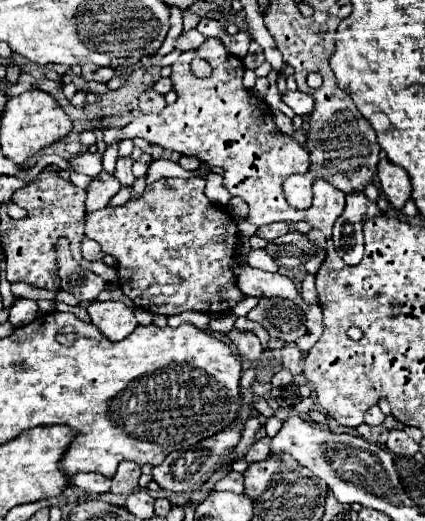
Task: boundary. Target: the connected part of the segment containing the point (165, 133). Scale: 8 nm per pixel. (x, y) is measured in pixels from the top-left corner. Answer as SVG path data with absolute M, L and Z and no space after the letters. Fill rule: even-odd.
M206 38L206 42L196 48L196 50L188 50L188 52L182 52L180 58L172 64L172 82L174 82L174 90L178 92L178 100L172 104L172 106L166 106L160 114L140 114L136 116L130 124L122 126L122 128L104 128L104 144L106 146L112 146L124 138L144 138L146 142L150 144L158 144L166 150L176 150L184 156L196 156L198 160L206 162L208 166L218 166L222 168L226 174L224 174L224 186L228 188L228 192L232 196L238 196L242 198L250 212L248 212L248 222L254 224L254 226L262 226L262 224L270 224L270 222L298 222L302 220L308 222L312 228L328 234L331 226L335 223L336 219L342 210L344 210L344 194L338 192L334 186L330 186L326 180L314 180L314 202L308 210L300 212L300 210L294 210L286 200L284 200L284 194L282 194L282 180L290 174L304 174L310 166L310 158L308 158L308 152L290 136L282 134L274 120L272 120L272 112L270 108L260 102L258 98L254 98L252 92L248 92L244 86L242 86L242 72L244 72L244 66L242 66L242 60L232 56L222 40L218 38ZM192 58L204 58L206 62L212 64L212 76L210 80L200 80L192 74L190 70L190 62Z

